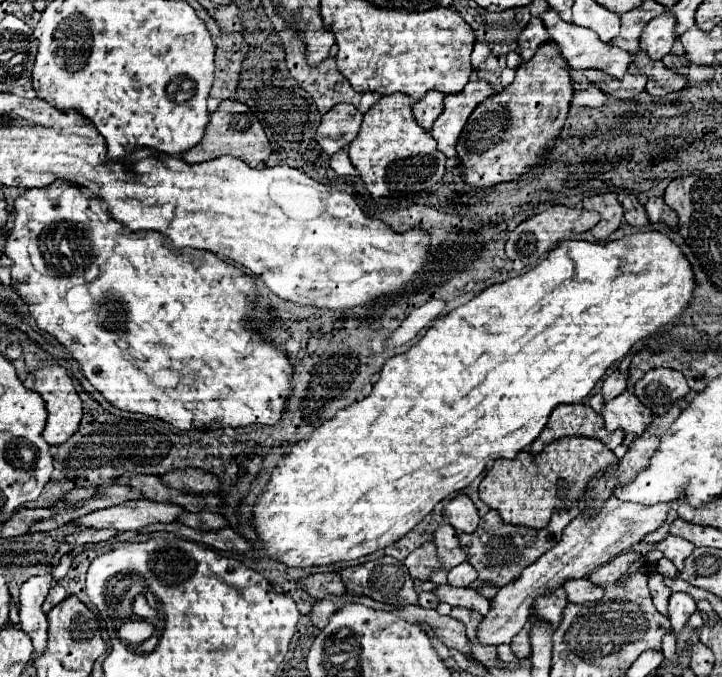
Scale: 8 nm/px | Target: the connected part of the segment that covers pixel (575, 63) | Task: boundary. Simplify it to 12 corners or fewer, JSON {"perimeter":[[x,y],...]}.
{"perimeter":[[553,9],[541,21],[573,69],[603,69],[621,79],[631,53]]}

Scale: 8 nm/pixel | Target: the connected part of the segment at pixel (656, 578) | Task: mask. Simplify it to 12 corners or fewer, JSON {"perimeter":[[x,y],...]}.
{"perimeter":[[649,565],[649,589],[657,611],[667,615],[671,589],[663,575]]}

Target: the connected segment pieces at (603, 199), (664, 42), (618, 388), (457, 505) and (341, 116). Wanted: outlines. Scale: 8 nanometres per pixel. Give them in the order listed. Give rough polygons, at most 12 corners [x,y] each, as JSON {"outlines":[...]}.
{"outlines":[[[615,193],[585,197],[583,207],[599,211],[591,229],[607,239],[623,221]],[[671,11],[651,19],[641,49],[663,59],[677,39]],[[611,373],[601,387],[603,401],[621,395],[627,387],[627,375]],[[459,493],[445,507],[447,521],[461,533],[473,533],[479,513]],[[349,103],[323,115],[315,139],[333,155],[357,137],[363,113]]]}

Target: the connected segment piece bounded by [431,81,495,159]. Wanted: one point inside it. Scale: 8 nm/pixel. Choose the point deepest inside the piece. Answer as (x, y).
(448, 126)

